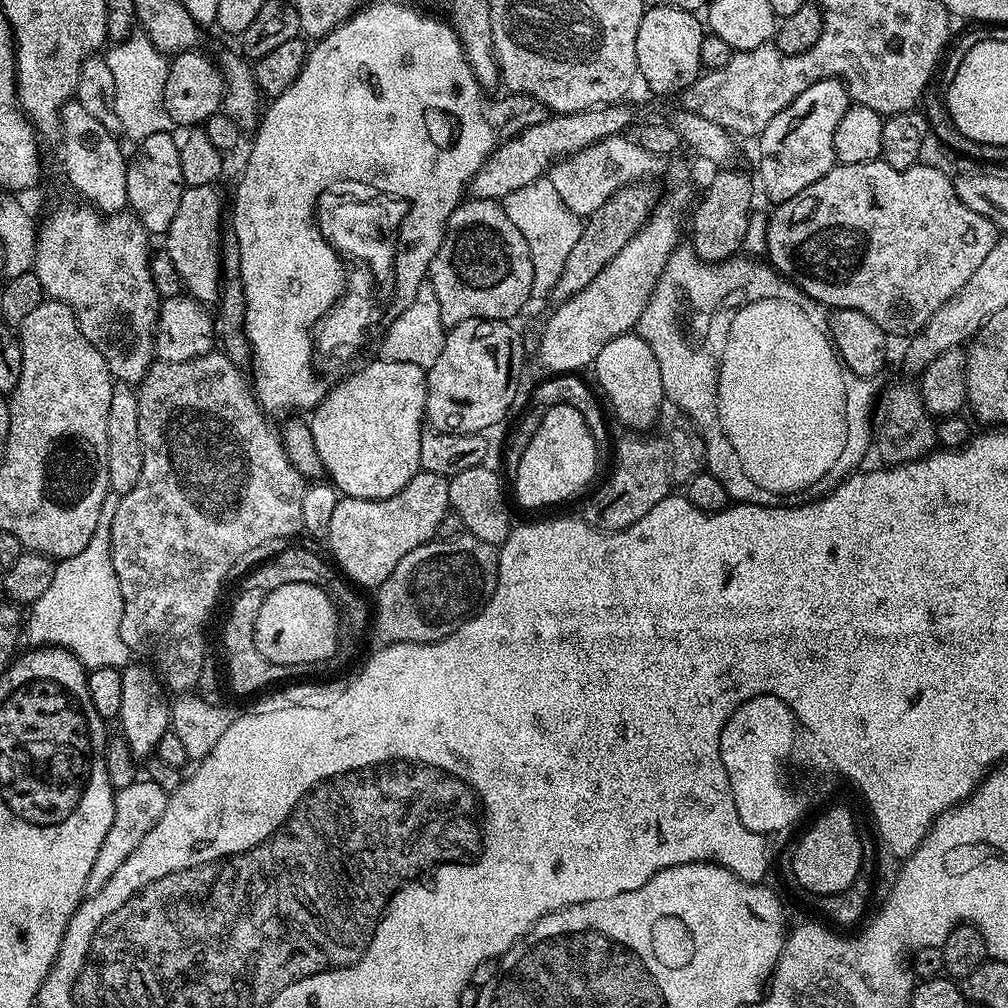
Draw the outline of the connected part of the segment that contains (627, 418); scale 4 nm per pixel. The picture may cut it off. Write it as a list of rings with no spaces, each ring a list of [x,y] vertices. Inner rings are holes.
[[[625,334],[606,342],[598,350],[594,365],[599,391],[612,403],[612,412],[628,430],[648,430],[660,416],[660,403],[665,403],[662,375],[650,346],[639,334]]]

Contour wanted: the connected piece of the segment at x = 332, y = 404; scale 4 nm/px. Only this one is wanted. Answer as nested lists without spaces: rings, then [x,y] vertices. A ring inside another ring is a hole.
[[[379,358],[373,360],[373,364],[333,384],[324,401],[315,405],[313,412],[316,413],[310,416],[318,458],[322,458],[327,479],[341,497],[385,500],[398,494],[398,490],[402,490],[402,486],[406,486],[406,482],[410,482],[410,478],[421,471],[418,449],[420,433],[426,427],[428,407],[428,378],[425,369],[410,362],[390,362]]]

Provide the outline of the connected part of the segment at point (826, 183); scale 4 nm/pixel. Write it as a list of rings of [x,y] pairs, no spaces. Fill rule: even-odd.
[[[882,159],[861,164],[836,164],[825,176],[818,178],[818,182],[806,186],[806,190],[802,190],[802,194],[794,194],[794,198],[781,200],[773,208],[776,209],[770,212],[766,230],[767,263],[785,280],[795,287],[801,288],[811,300],[823,304],[825,309],[858,310],[862,314],[866,314],[866,318],[878,322],[878,326],[882,326],[882,330],[893,337],[911,337],[919,332],[926,322],[930,322],[933,314],[947,300],[954,298],[954,294],[958,294],[958,290],[962,290],[962,286],[966,286],[966,282],[970,282],[970,274],[974,274],[974,270],[978,270],[978,265],[984,261],[986,254],[990,254],[990,250],[996,245],[998,239],[998,230],[989,220],[982,218],[982,214],[974,214],[974,210],[970,210],[970,206],[962,206],[956,193],[954,180],[940,170],[932,168],[931,163],[928,162],[918,163],[907,170],[894,170],[894,166],[886,166],[886,162]]]

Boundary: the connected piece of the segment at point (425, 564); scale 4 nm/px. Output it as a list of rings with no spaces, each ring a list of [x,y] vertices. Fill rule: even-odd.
[[[463,535],[458,538],[450,538],[449,540],[434,539],[428,543],[418,546],[418,550],[410,550],[410,554],[406,554],[406,558],[402,558],[402,562],[398,562],[398,566],[394,566],[394,570],[390,574],[390,578],[386,578],[386,582],[382,582],[379,588],[375,589],[376,606],[374,602],[374,630],[376,626],[376,636],[381,640],[384,646],[389,644],[433,644],[442,638],[446,638],[450,634],[454,634],[454,630],[458,630],[458,626],[462,626],[471,616],[475,616],[477,612],[483,608],[486,601],[494,594],[496,583],[498,582],[498,570],[500,569],[500,554],[493,545],[482,542],[477,536]]]

